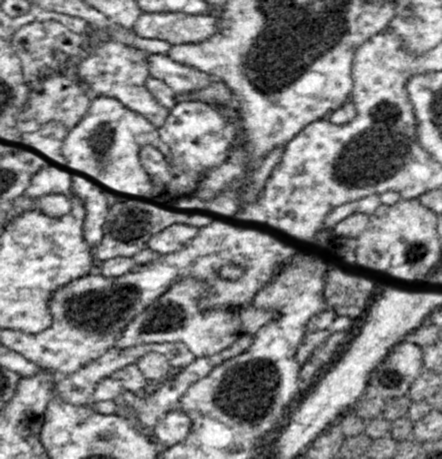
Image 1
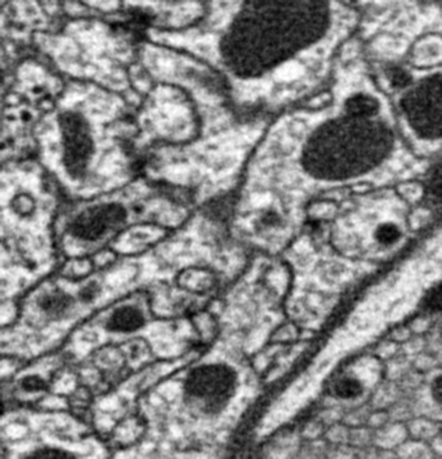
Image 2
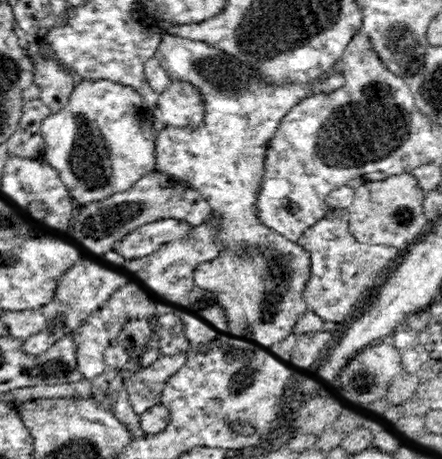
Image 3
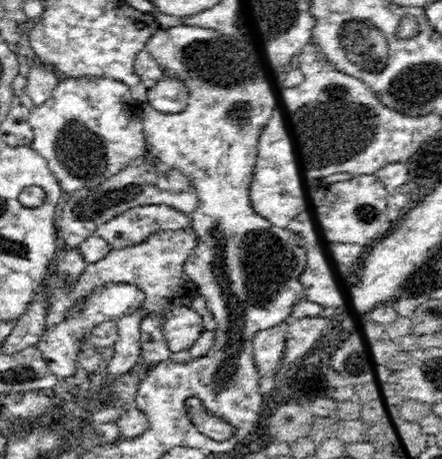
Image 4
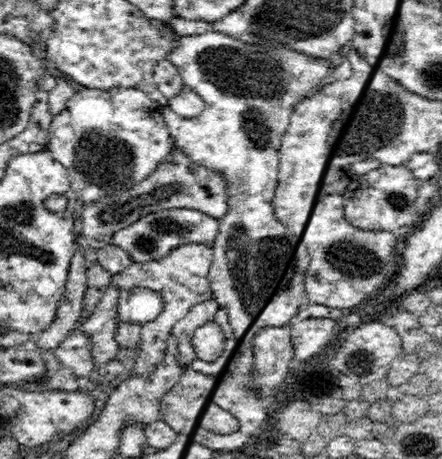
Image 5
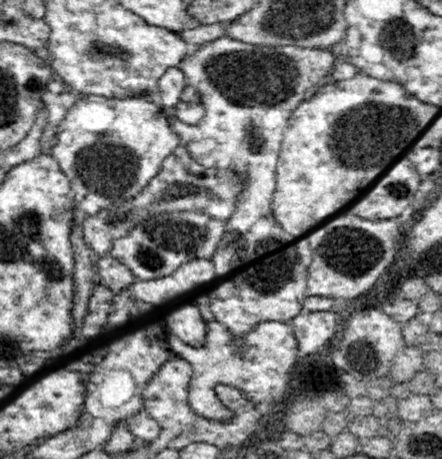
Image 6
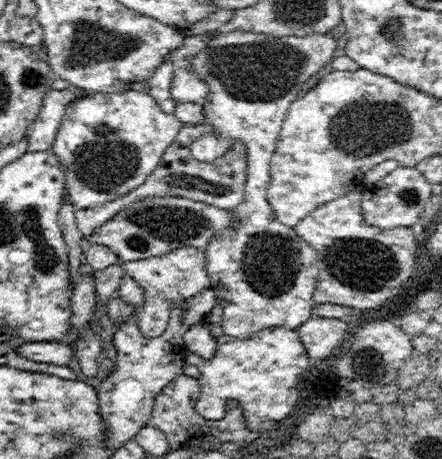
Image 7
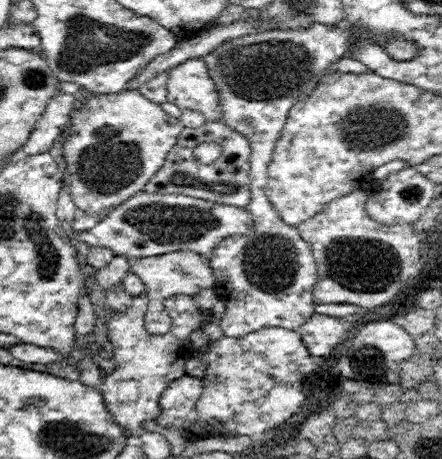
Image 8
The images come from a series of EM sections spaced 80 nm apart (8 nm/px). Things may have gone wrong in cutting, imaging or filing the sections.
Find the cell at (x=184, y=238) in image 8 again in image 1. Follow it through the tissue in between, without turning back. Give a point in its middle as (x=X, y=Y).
(x=172, y=238)

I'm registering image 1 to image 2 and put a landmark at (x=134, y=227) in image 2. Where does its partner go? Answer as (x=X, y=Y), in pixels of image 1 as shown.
(x=169, y=227)

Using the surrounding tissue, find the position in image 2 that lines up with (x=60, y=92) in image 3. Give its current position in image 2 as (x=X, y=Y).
(x=48, y=97)

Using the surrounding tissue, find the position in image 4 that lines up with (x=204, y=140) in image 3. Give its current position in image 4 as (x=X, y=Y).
(x=189, y=130)

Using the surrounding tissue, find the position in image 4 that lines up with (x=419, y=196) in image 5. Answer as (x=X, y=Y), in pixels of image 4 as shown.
(x=390, y=206)

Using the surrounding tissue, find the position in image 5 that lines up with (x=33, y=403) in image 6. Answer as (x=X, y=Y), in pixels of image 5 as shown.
(x=46, y=418)

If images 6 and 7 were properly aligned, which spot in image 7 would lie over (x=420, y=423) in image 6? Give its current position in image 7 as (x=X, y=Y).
(x=423, y=427)

